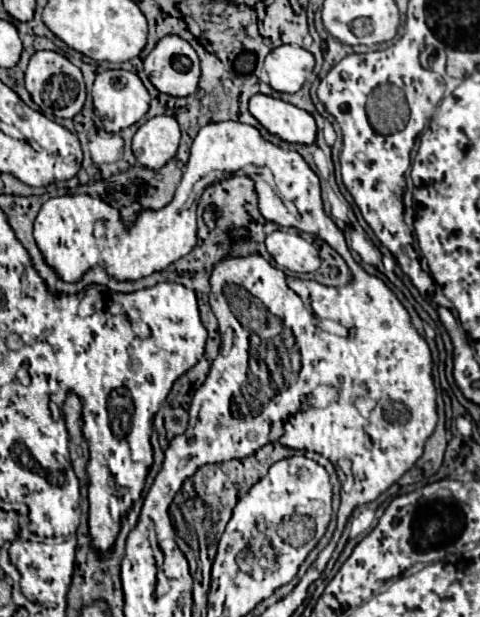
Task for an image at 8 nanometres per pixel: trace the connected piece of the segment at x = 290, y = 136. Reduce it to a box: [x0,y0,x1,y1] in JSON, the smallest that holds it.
[249,93,315,145]

